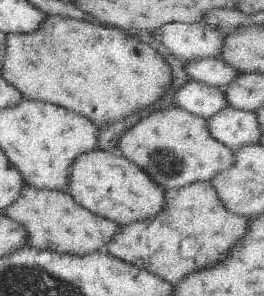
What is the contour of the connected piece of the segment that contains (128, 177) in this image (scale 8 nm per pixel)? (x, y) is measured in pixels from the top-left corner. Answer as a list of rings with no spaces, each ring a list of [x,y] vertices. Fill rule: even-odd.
[[[99,147],[74,159],[68,186],[64,189],[81,207],[118,224],[155,217],[165,206],[165,190],[166,187],[158,184],[142,167],[117,151]]]

